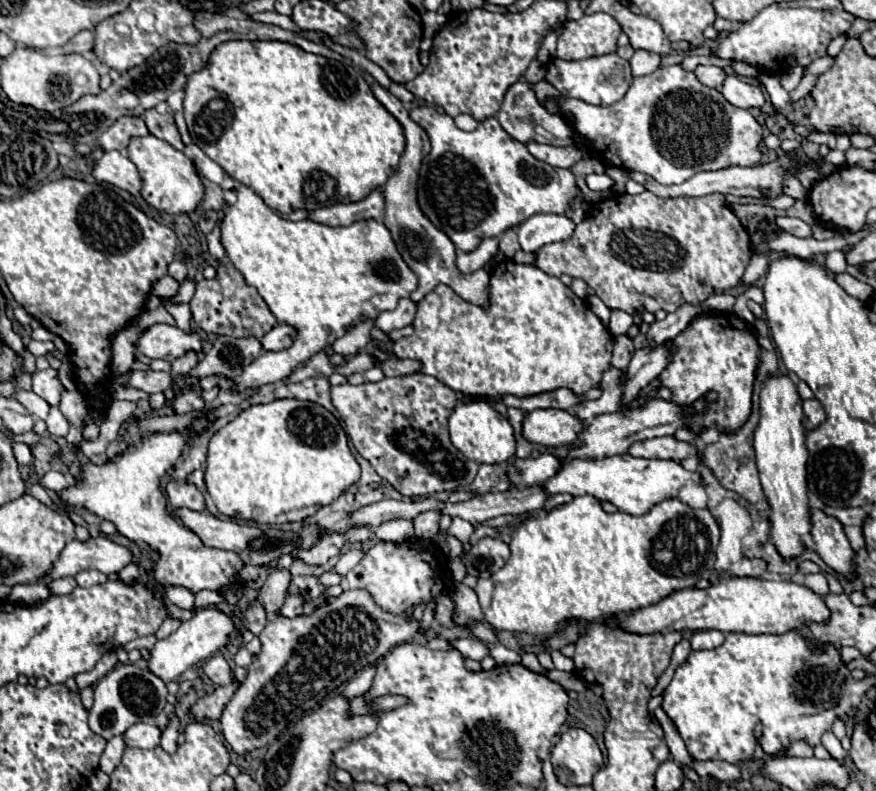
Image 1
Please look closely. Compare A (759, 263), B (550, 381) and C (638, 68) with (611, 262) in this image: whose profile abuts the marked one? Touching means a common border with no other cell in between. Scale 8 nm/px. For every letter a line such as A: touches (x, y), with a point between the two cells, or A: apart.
A: touches (746, 267)
B: touches (545, 271)
C: apart

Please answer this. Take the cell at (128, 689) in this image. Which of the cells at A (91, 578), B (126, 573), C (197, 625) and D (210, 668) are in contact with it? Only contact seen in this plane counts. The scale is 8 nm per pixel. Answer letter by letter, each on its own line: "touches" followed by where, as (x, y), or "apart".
A: apart
B: apart
C: touches (158, 676)
D: apart

